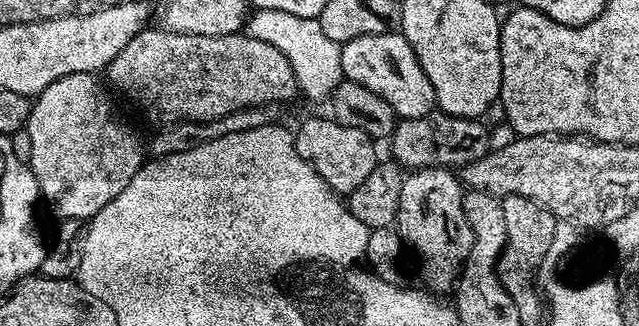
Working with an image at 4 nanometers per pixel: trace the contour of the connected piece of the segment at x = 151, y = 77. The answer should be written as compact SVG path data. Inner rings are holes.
M164 28L139 31L128 44L111 60L107 75L150 118L160 124L174 122L214 122L236 110L273 108L276 102L285 102L298 93L297 81L291 64L279 48L263 40L250 38L238 32L227 36L199 36L176 34Z

